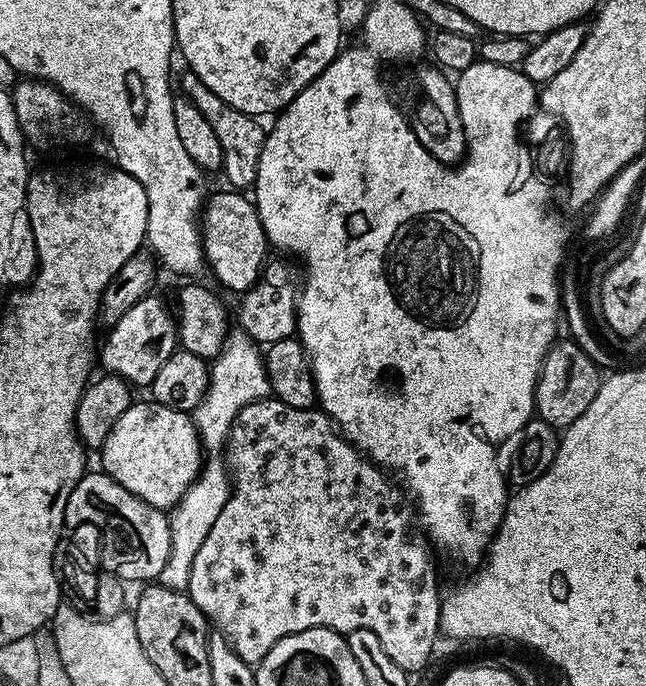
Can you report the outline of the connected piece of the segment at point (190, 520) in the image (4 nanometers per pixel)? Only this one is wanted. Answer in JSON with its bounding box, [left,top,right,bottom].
[162,456,230,586]

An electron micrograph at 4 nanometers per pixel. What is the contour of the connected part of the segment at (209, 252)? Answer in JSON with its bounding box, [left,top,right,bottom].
[202,190,270,294]

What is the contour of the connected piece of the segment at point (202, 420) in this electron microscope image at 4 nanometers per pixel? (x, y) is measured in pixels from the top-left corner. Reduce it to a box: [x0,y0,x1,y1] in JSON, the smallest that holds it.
[195,330,272,453]

